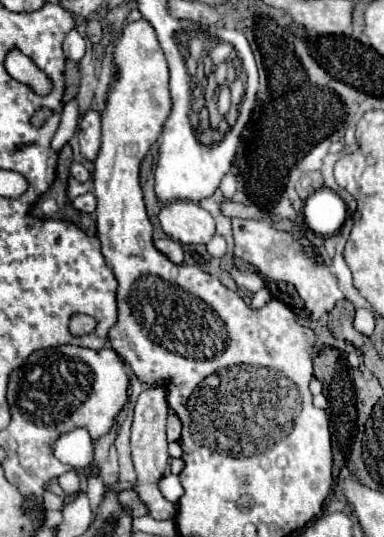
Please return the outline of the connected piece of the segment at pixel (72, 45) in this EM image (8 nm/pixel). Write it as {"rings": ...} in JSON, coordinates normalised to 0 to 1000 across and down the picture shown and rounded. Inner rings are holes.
{"rings":[[[188,54],[172,65],[172,73],[167,73],[167,99],[172,99],[172,106],[188,110],[188,114],[208,114],[214,102],[219,102],[219,88],[224,88],[219,73],[208,69],[208,61],[198,54]]]}

